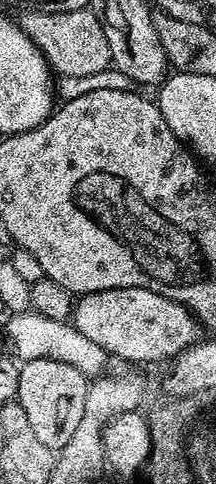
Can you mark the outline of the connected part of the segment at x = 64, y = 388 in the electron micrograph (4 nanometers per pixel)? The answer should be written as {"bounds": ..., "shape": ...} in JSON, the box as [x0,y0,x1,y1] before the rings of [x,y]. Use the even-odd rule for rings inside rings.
{"bounds":[16,359,87,453],"shape":[[[27,359],[20,366],[20,389],[16,402],[24,405],[28,412],[28,422],[32,424],[36,438],[55,453],[72,441],[72,433],[76,433],[80,425],[80,417],[84,417],[87,386],[87,376],[72,365],[64,365],[64,361]]]}

